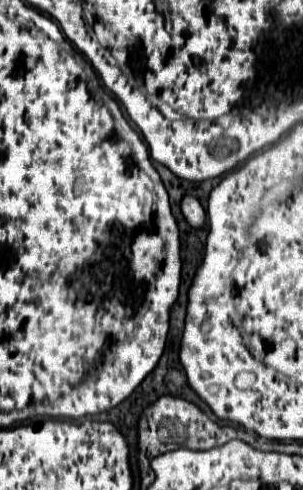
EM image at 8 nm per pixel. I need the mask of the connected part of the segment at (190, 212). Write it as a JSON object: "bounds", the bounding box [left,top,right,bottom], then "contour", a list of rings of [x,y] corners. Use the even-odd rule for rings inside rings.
{"bounds":[181,195,207,227],"contour":[[[185,195],[185,197],[181,199],[181,213],[183,213],[183,217],[189,221],[191,227],[203,227],[203,225],[205,225],[205,219],[207,219],[205,209],[201,207],[201,203],[199,203],[195,197]]]}

